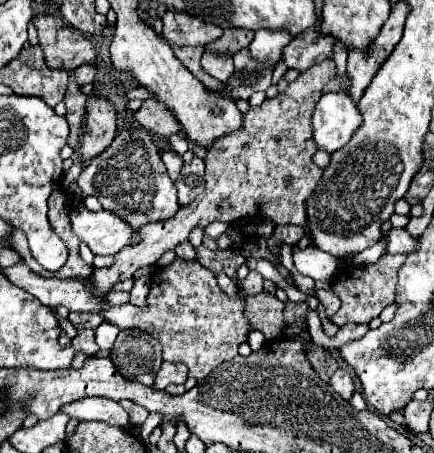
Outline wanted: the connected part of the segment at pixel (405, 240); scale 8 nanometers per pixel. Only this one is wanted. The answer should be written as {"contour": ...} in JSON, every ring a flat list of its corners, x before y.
{"contour":[[392,228,382,240,388,242,388,252,400,252,400,254,410,254,418,250,418,238,410,236,404,228]]}

